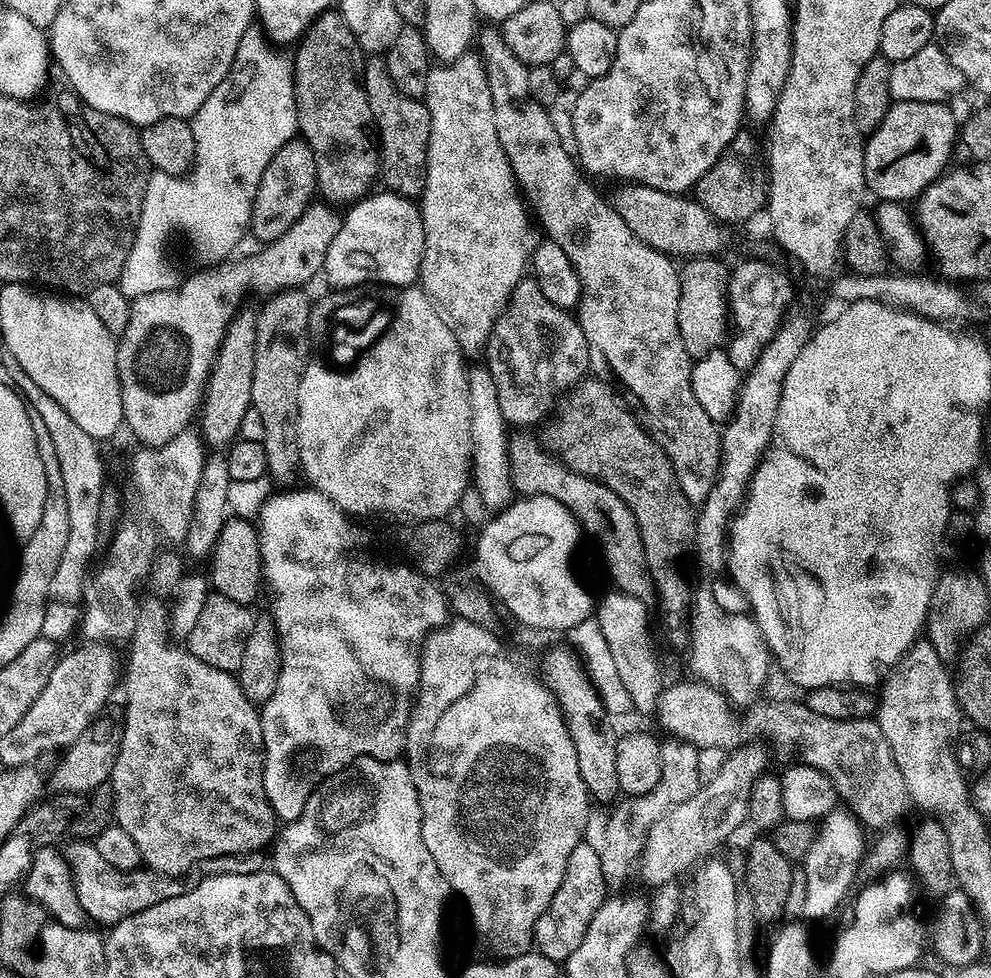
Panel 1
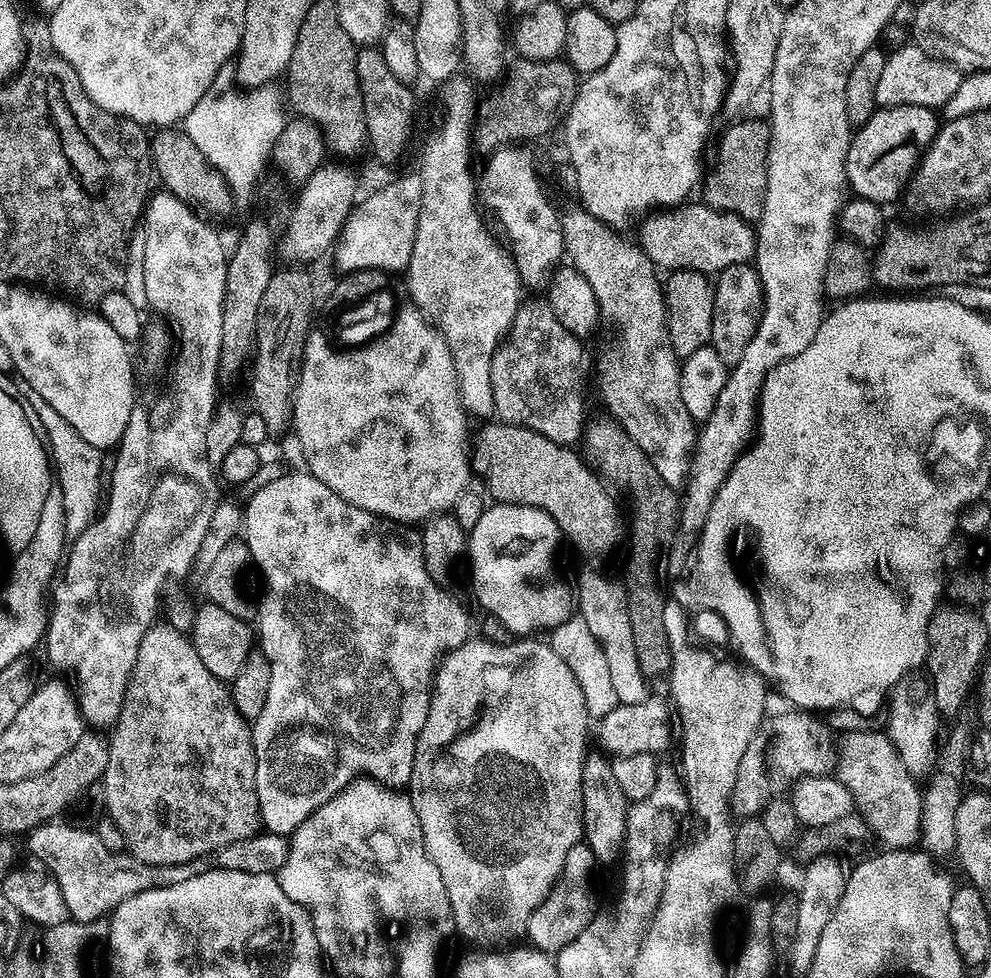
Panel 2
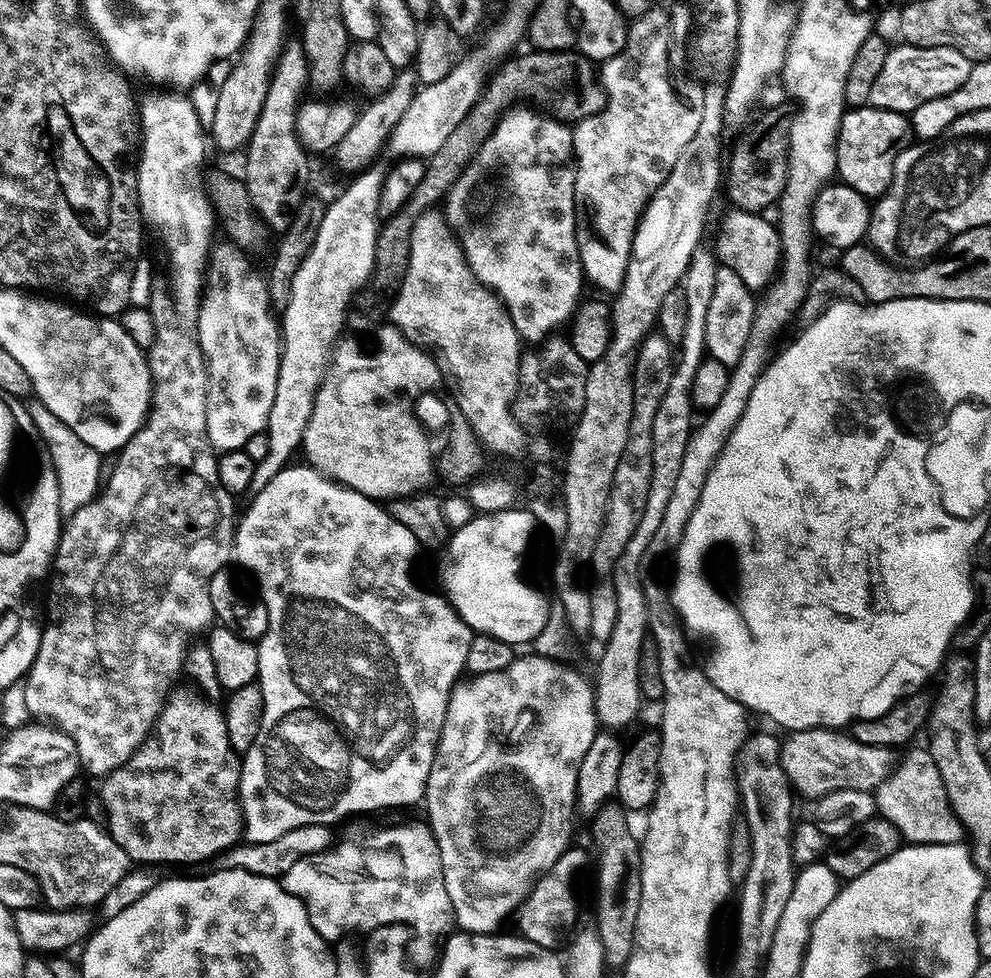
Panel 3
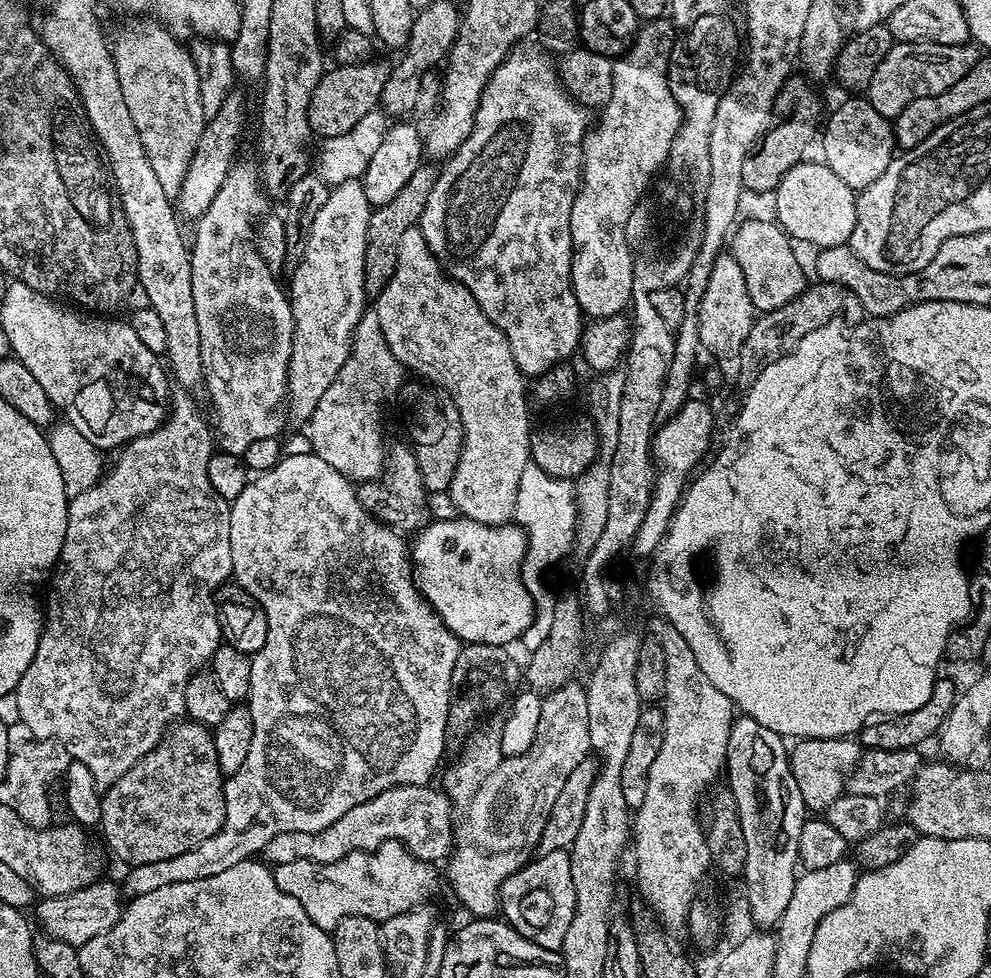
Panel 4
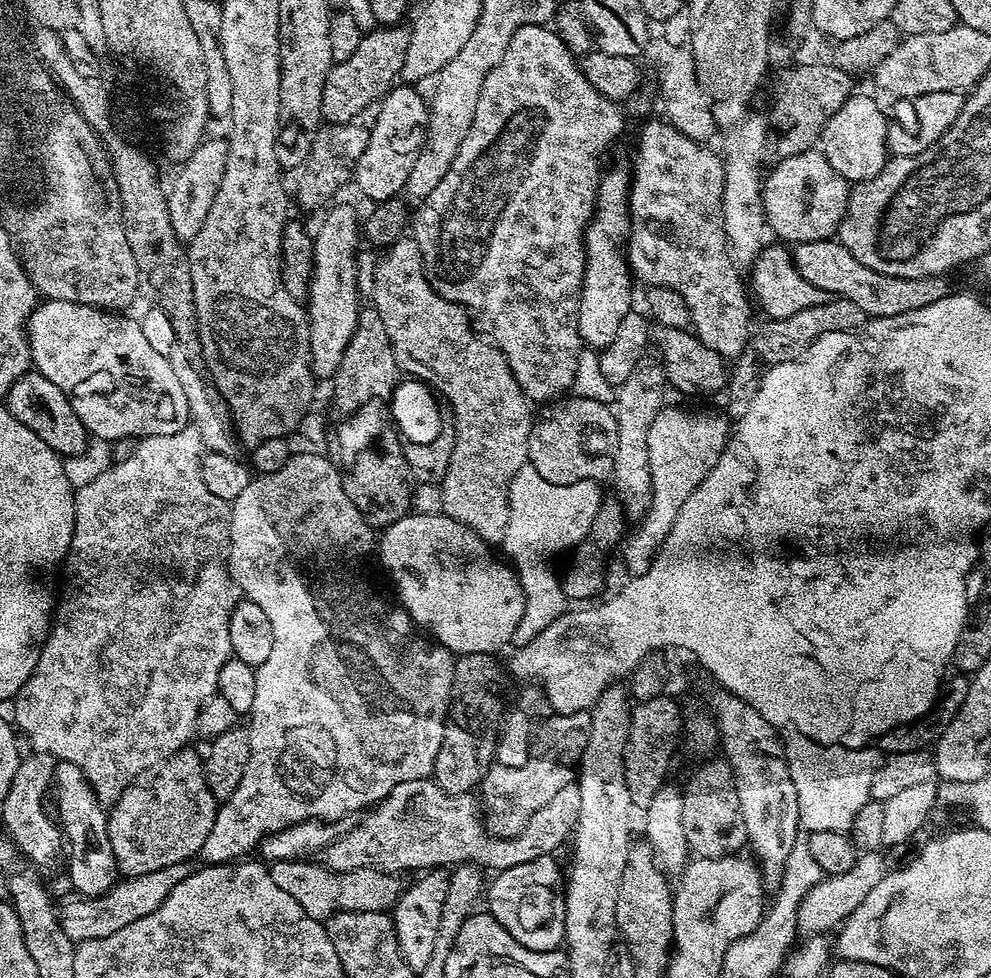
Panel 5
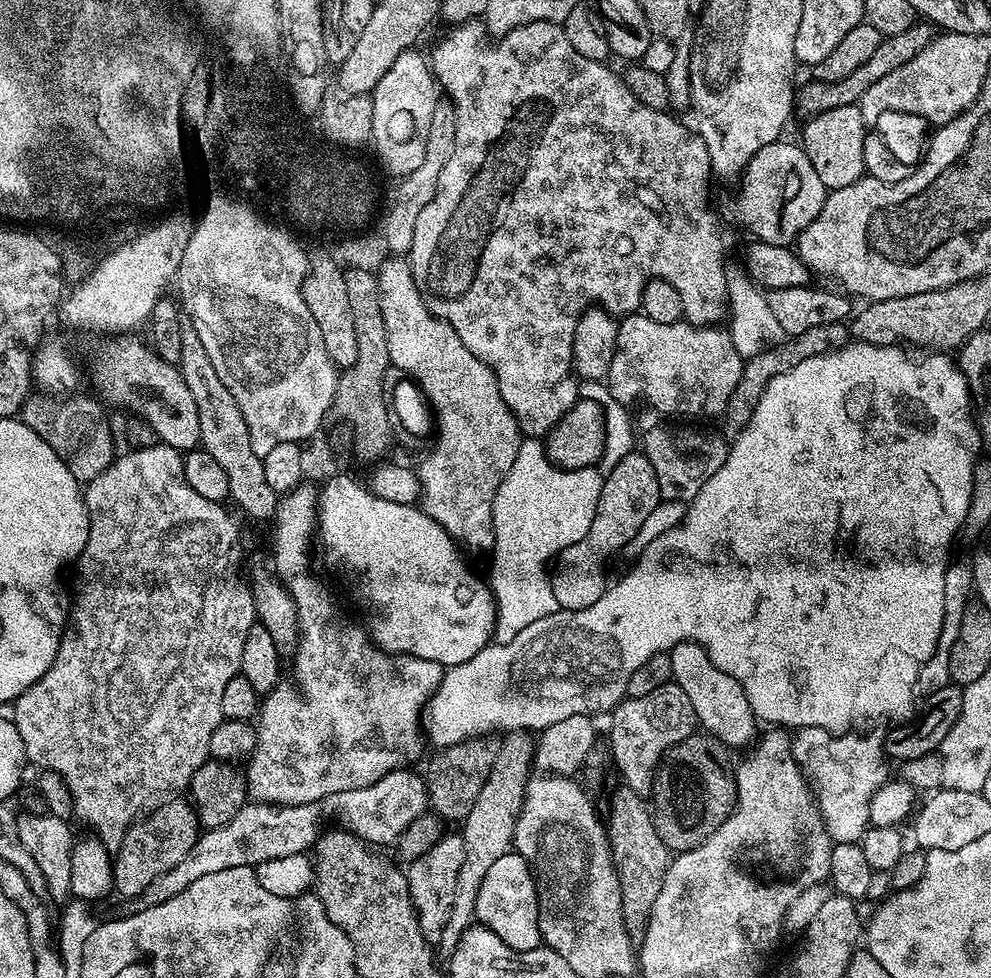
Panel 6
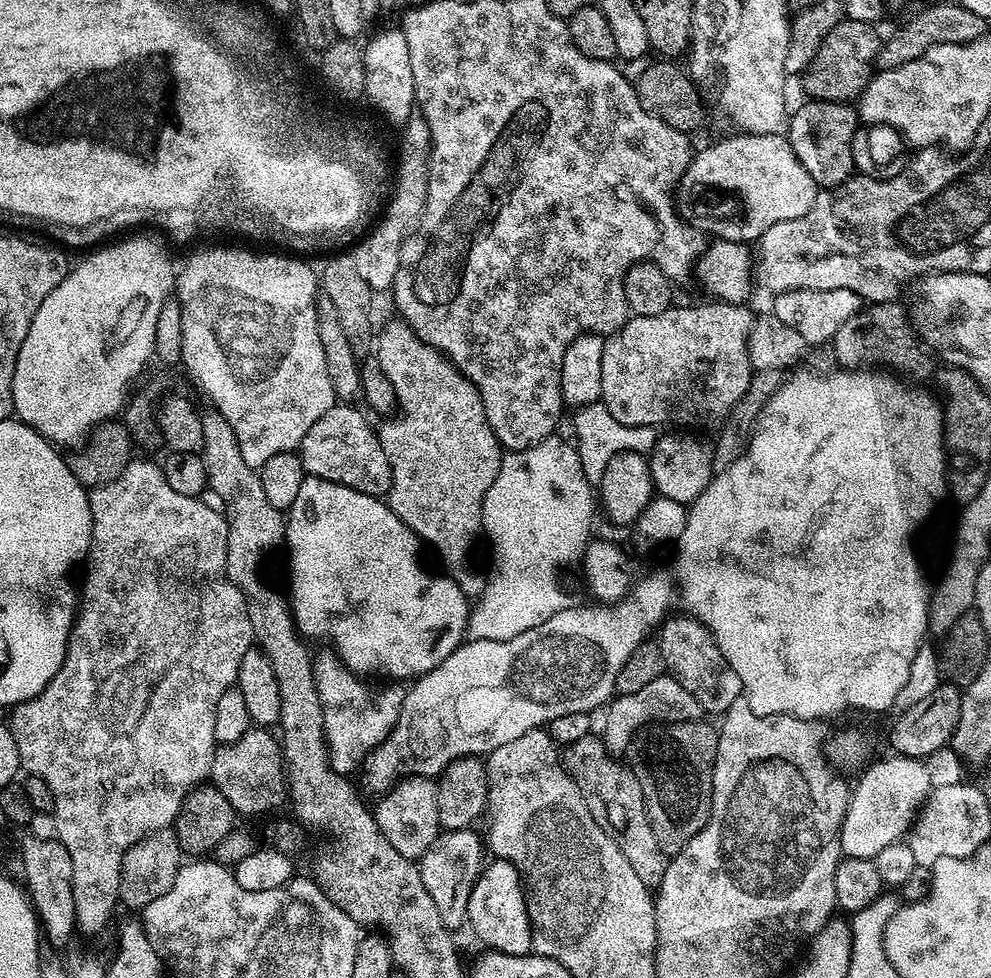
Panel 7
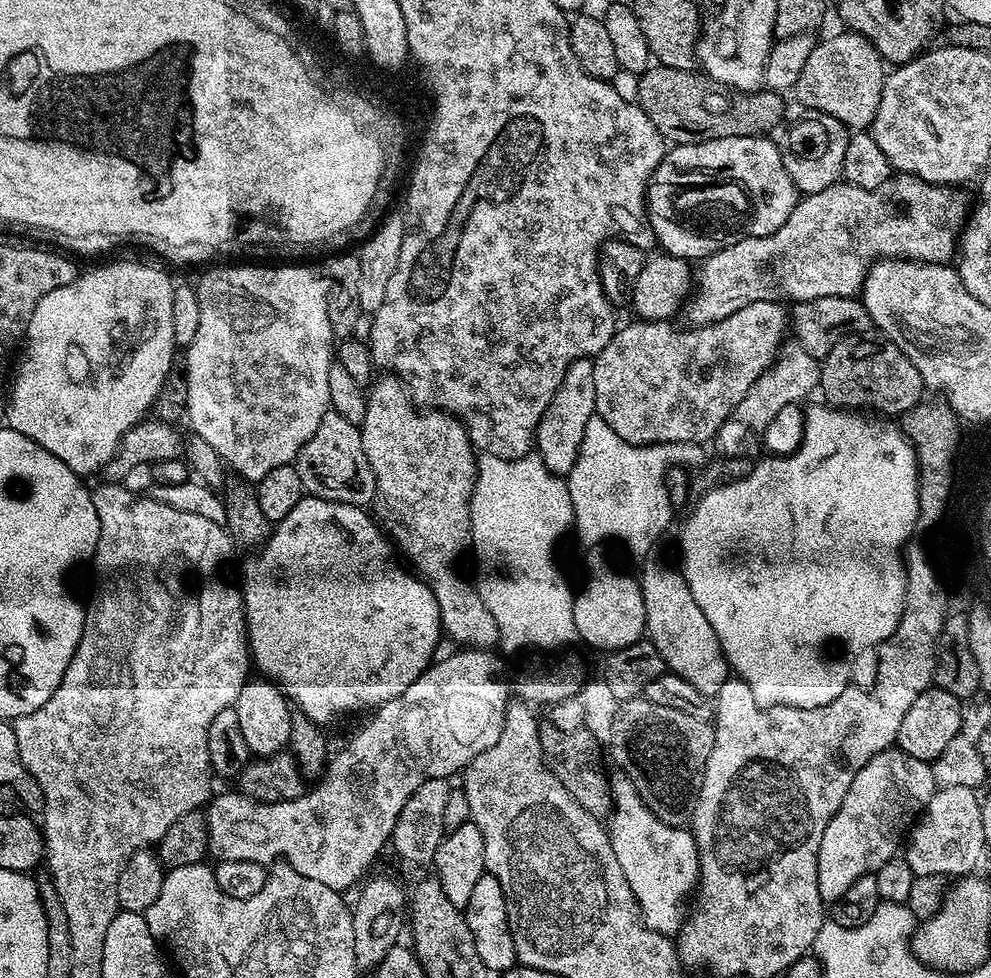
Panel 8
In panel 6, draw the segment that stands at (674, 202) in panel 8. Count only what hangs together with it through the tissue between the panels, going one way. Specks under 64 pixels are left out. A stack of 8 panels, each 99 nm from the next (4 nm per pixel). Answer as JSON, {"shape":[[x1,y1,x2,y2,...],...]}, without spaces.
{"shape":[[781,138,770,146,762,146,762,150,758,150,754,158,750,158,738,180,740,193,736,196,736,220,746,231,753,232,757,241,765,244,791,245,824,209,826,189,822,178,818,178,818,170,814,170,810,158,799,143,787,144,786,141,787,139]]}

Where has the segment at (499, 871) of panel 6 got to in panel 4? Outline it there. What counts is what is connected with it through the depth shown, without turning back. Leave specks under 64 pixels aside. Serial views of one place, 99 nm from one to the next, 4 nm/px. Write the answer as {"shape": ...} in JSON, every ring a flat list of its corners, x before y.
{"shape":[[562,849,537,855,504,880,500,887,498,908,503,919,515,932,522,934,522,938,551,952,560,952,563,949,566,930,570,930,570,918,574,918,576,895,574,878,570,878,571,861,571,855]]}

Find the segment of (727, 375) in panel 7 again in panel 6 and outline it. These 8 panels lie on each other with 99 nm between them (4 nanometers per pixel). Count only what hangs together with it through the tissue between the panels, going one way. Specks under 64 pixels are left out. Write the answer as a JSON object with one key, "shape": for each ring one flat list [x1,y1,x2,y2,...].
{"shape":[[629,314,619,321,619,326,614,358,606,377,608,393,619,404,632,406,635,400,645,396,660,412,668,412,671,408,680,412,683,408,692,408,697,404,708,412,723,413,730,402,730,394,734,394,734,386,738,386,738,378,742,378,745,362,745,357,740,356,734,346,731,331,724,329,723,332,720,326,689,324,685,319,654,322,654,318,643,314]]}

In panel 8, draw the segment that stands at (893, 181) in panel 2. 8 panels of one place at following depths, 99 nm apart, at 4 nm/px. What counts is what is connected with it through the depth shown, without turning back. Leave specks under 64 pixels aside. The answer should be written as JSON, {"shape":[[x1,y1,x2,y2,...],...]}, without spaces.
{"shape":[[821,112,804,114,789,130,788,137,782,140,782,162,797,193,821,192,843,177,843,159,849,137,850,130,845,124]]}

